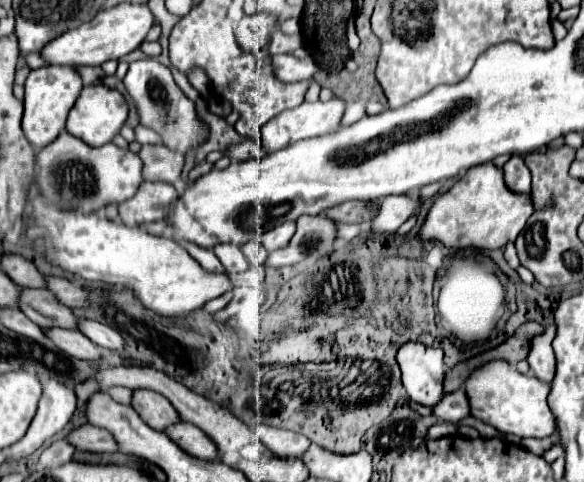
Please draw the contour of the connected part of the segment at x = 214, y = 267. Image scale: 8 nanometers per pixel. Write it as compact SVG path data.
M184 243L184 245L186 245L186 251L200 263L202 269L206 269L206 271L210 271L210 273L224 273L224 267L222 267L222 263L218 261L218 257L214 255L214 251L202 249L202 247L194 245L194 243Z

